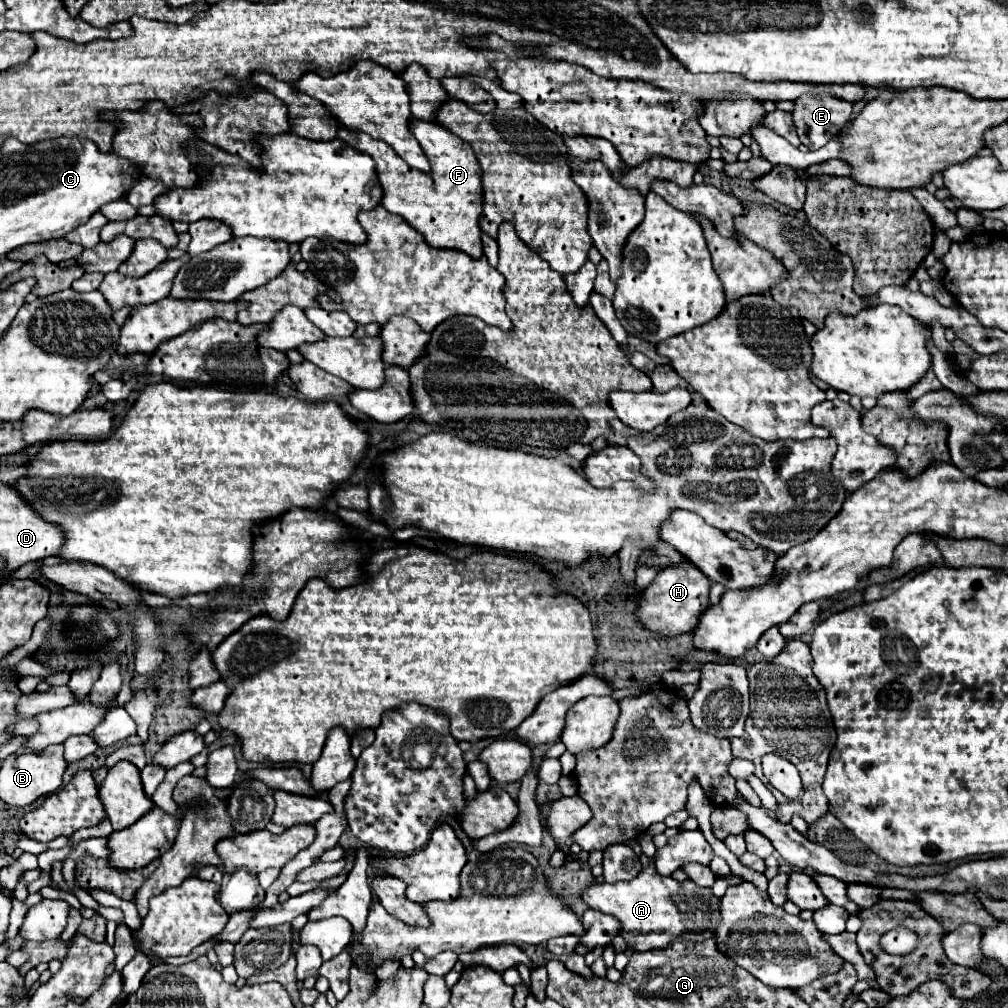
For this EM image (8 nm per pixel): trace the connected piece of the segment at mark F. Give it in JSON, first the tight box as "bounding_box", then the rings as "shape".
{"bounding_box":[338,119,482,259],"shape":[[[414,119],[410,125],[414,137],[424,149],[432,173],[422,173],[400,161],[400,157],[392,151],[390,145],[382,141],[374,141],[366,133],[354,133],[348,129],[340,129],[338,137],[346,141],[350,147],[368,153],[376,161],[378,179],[384,189],[382,207],[390,213],[402,215],[418,233],[426,237],[426,243],[432,247],[448,247],[468,253],[472,259],[482,257],[482,231],[478,219],[482,215],[482,169],[474,155],[474,149],[450,133],[448,129]]]}

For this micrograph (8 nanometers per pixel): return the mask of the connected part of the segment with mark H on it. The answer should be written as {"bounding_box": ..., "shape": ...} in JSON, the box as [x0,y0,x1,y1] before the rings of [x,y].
{"bounding_box":[636,563,710,637],"shape":[[[680,563],[662,569],[654,577],[654,581],[640,593],[636,619],[640,621],[640,625],[644,625],[644,629],[652,629],[662,637],[676,637],[688,633],[696,627],[700,613],[710,605],[708,589],[710,589],[710,581],[692,563]]]}

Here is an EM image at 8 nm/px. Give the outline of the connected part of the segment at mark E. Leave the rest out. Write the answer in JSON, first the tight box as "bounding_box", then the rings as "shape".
{"bounding_box":[792,95,853,151],"shape":[[[802,95],[794,101],[792,115],[800,141],[816,151],[848,125],[852,112],[853,103],[832,95]]]}

